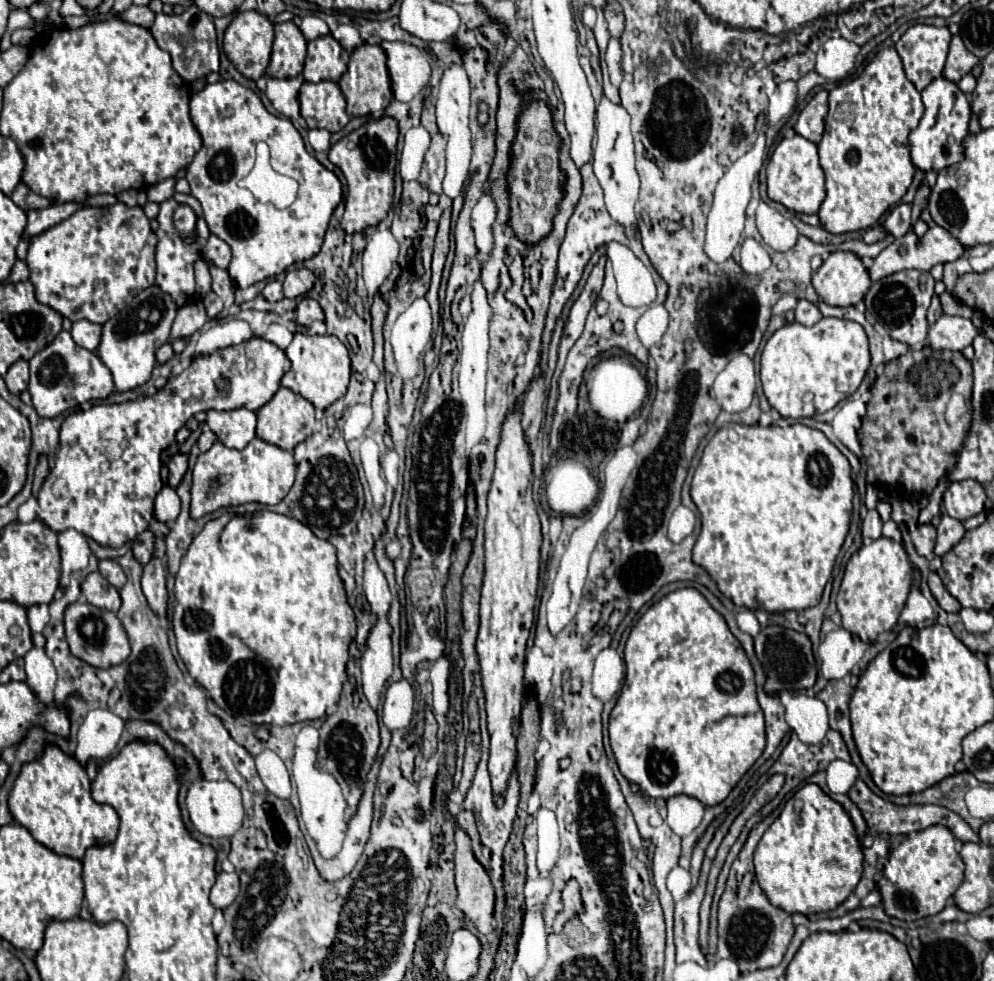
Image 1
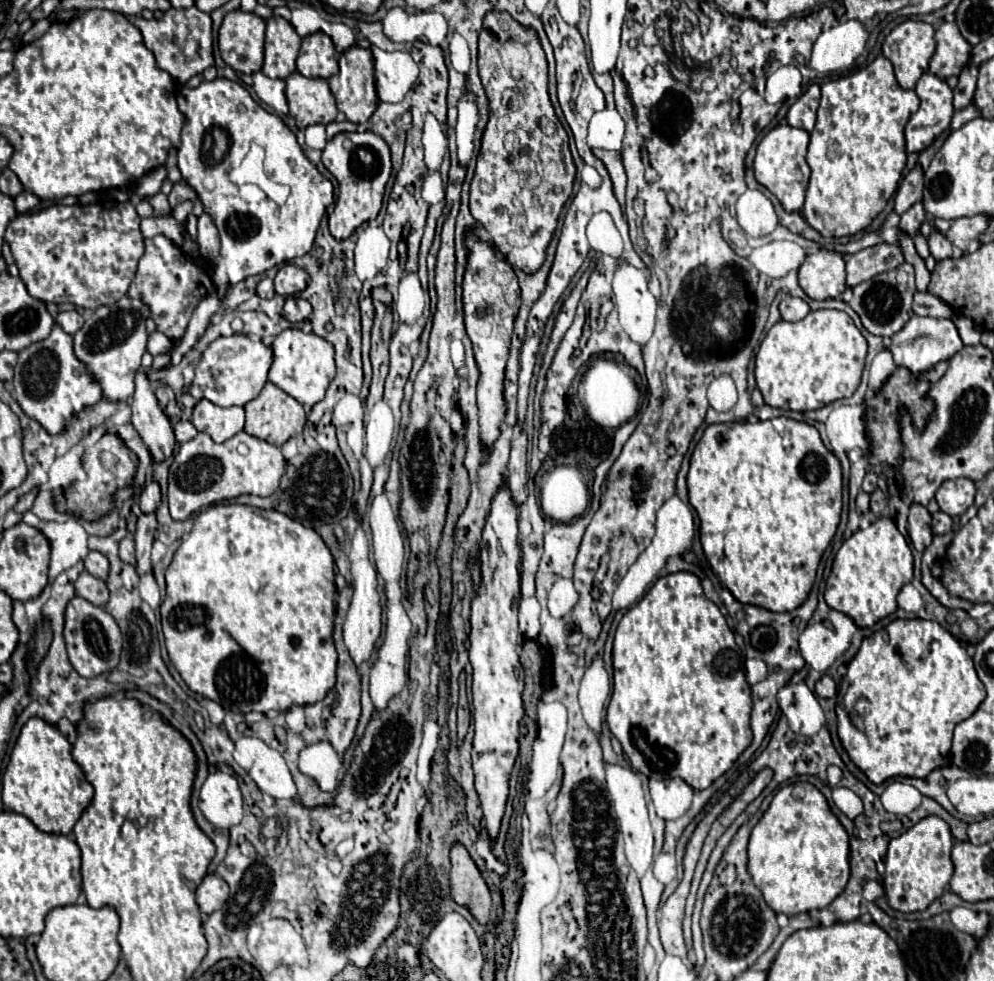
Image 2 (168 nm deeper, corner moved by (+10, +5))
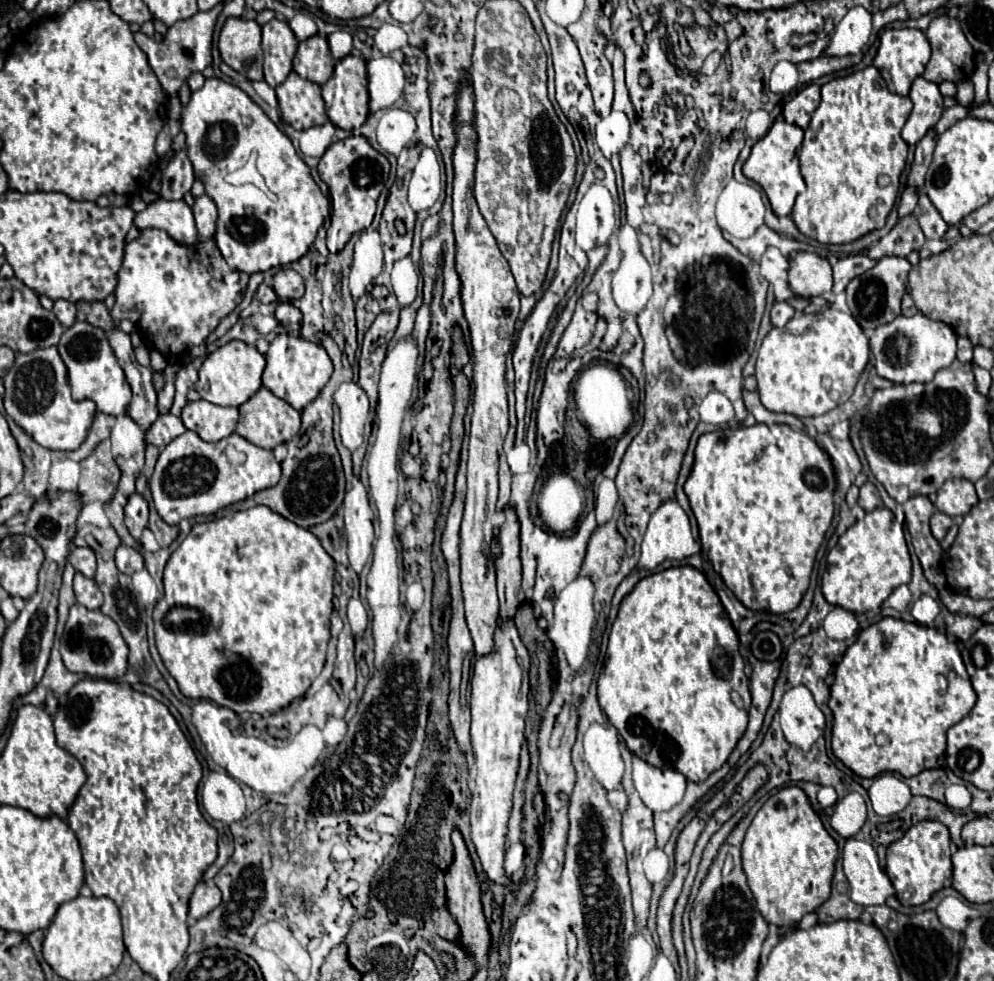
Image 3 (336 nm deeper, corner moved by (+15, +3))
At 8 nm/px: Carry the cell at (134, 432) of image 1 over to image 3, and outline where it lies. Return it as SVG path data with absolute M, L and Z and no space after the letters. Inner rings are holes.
M230 341L206 357L206 361L198 371L196 391L200 393L202 399L214 405L240 407L260 389L264 365L266 365L266 359L254 345L248 345L244 341Z

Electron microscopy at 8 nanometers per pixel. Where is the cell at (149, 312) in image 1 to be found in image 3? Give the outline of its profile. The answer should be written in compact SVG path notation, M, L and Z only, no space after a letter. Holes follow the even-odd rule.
M76 321L70 329L64 331L58 343L58 351L68 367L68 379L74 399L92 399L98 405L98 409L108 415L120 415L128 409L132 391L124 377L124 371L118 365L118 359L114 355L114 349L110 347L104 329L86 321Z

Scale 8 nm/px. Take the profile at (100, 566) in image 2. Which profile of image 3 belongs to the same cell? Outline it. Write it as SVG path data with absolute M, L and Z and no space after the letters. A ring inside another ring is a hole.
M78 547L78 549L74 549L68 561L72 563L72 567L78 573L82 573L82 575L86 575L90 579L94 577L94 573L96 573L96 555L94 555L94 551L90 547L84 547L84 549Z

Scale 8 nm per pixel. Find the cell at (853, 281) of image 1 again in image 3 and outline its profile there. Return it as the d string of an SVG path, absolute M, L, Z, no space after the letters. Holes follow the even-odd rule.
M796 253L790 259L788 285L798 297L814 297L832 289L832 267L816 253Z

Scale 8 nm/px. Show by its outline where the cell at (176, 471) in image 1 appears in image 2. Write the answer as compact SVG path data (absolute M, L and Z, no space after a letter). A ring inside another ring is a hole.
M139 369L135 375L135 395L131 403L133 427L137 429L143 443L149 447L155 461L165 461L171 457L175 447L175 435L169 417L163 413L155 393L151 391L151 381L147 371Z

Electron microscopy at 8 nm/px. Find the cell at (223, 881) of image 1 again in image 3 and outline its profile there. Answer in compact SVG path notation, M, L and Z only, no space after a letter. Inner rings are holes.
M200 881L190 897L190 909L188 915L192 919L200 919L204 915L208 915L212 909L216 909L222 901L222 893L216 885L208 885L204 881Z

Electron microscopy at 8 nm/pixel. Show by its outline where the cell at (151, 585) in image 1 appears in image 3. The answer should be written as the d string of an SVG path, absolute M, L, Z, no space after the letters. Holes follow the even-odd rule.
M136 493L128 499L128 505L124 507L124 513L126 513L126 527L128 527L130 535L136 541L140 541L142 531L148 525L148 503L144 501L142 495Z

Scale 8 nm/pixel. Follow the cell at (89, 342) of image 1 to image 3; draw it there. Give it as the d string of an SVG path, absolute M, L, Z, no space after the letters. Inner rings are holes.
M56 301L54 303L54 315L58 317L58 321L68 329L76 323L76 305L70 301Z

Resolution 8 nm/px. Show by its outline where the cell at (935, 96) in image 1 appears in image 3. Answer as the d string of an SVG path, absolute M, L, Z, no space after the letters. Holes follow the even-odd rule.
M916 77L910 89L910 99L914 109L902 129L902 139L908 145L916 145L942 117L944 97L938 91L938 85L926 81L924 77Z

